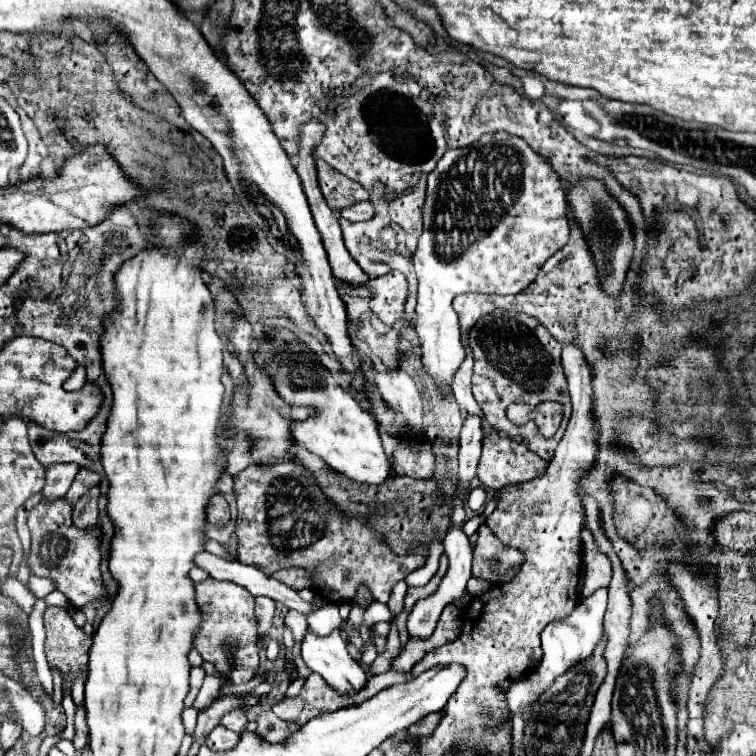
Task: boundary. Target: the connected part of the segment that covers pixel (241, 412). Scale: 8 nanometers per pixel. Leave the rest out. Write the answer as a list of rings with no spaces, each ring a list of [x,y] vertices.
[[[256,368],[254,384],[252,386],[240,386],[234,394],[234,432],[246,432],[256,440],[256,450],[252,454],[252,462],[268,462],[274,464],[274,460],[280,460],[288,456],[290,452],[290,422],[292,420],[304,420],[312,416],[314,412],[304,406],[290,406],[280,396],[276,396],[272,382],[260,368]]]

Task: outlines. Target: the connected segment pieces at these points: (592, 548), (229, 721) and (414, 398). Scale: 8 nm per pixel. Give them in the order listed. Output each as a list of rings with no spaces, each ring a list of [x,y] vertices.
[[[582,530],[584,538],[584,568],[582,568],[582,580],[580,580],[580,592],[582,596],[590,596],[598,588],[606,588],[612,578],[610,560],[596,548],[592,534],[588,530]]]
[[[240,708],[240,710],[232,710],[232,712],[228,712],[228,714],[220,720],[220,724],[224,724],[226,728],[230,728],[230,730],[234,730],[234,732],[242,732],[244,726],[248,724],[248,718],[246,718],[244,710]]]
[[[386,370],[386,372],[376,372],[376,386],[386,404],[398,414],[402,414],[408,428],[412,428],[412,432],[424,434],[422,398],[414,380],[402,370],[394,372]]]

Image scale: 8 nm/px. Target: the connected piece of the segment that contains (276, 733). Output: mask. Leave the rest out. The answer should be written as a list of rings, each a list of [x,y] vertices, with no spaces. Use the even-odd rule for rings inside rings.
[[[272,710],[258,714],[256,722],[258,722],[258,732],[260,732],[260,736],[264,736],[264,738],[270,740],[270,742],[284,740],[284,736],[288,736],[288,732],[296,732],[296,728],[298,728],[298,724],[280,720]]]

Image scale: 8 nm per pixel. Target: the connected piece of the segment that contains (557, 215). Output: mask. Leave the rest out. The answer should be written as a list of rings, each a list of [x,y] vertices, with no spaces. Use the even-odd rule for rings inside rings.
[[[506,132],[486,134],[476,144],[450,150],[442,156],[436,170],[428,176],[424,230],[414,252],[418,276],[416,334],[420,338],[422,366],[442,392],[450,388],[456,370],[466,358],[452,300],[464,292],[518,294],[536,278],[544,260],[568,242],[568,230],[568,202],[560,178],[552,172],[550,164],[532,152],[518,136],[508,136]]]

